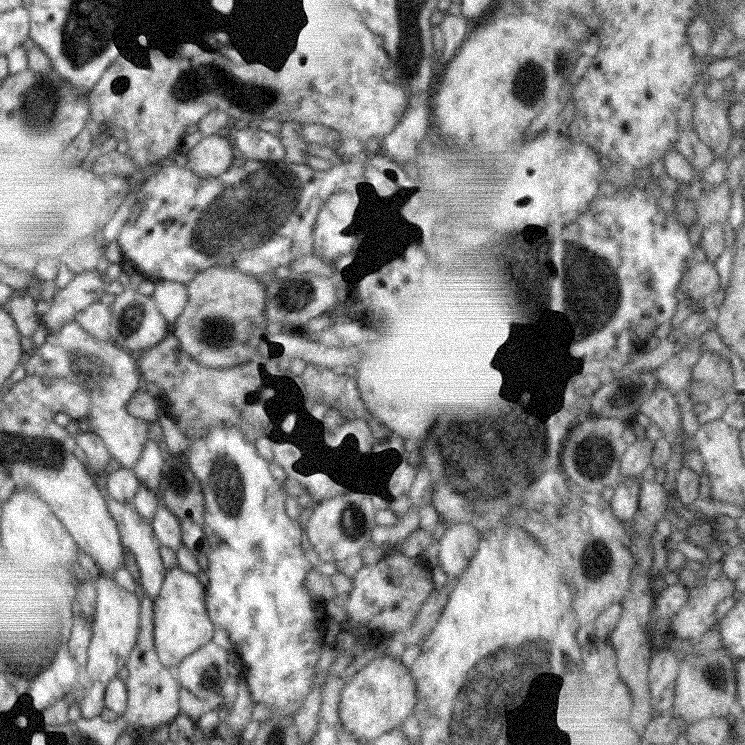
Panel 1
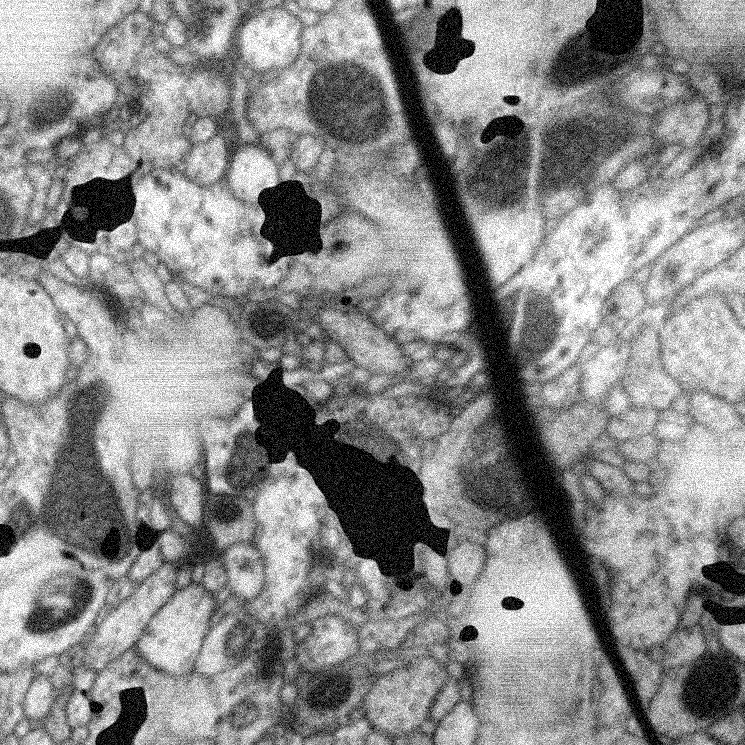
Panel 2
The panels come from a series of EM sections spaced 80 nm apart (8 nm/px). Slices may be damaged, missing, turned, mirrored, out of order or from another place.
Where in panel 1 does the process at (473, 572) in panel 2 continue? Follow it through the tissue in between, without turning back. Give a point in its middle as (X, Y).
(456, 546)

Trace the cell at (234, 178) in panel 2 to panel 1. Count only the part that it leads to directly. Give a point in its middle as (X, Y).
(253, 143)

